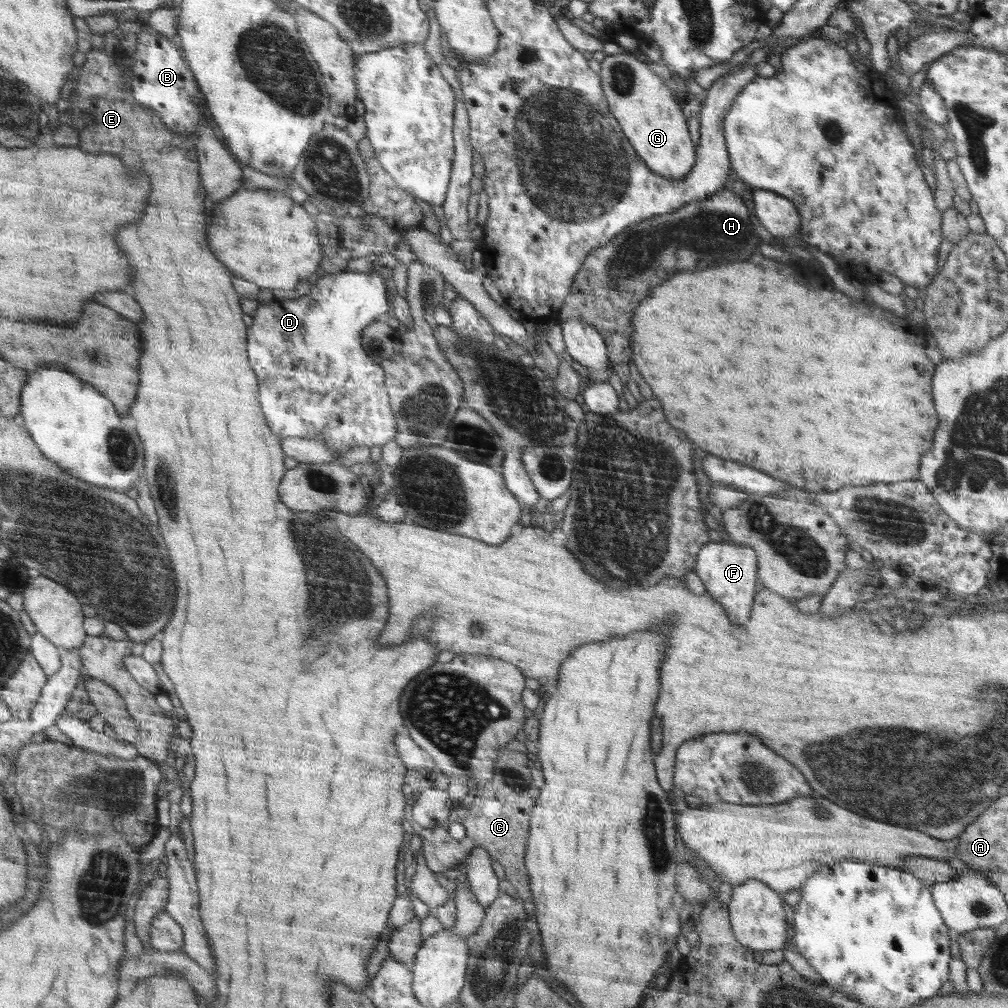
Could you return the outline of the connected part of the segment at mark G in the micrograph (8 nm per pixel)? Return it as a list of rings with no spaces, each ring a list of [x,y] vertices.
[[[627,53],[606,56],[601,64],[604,94],[636,154],[661,178],[683,182],[695,168],[697,152],[672,90],[662,84],[646,63]]]

